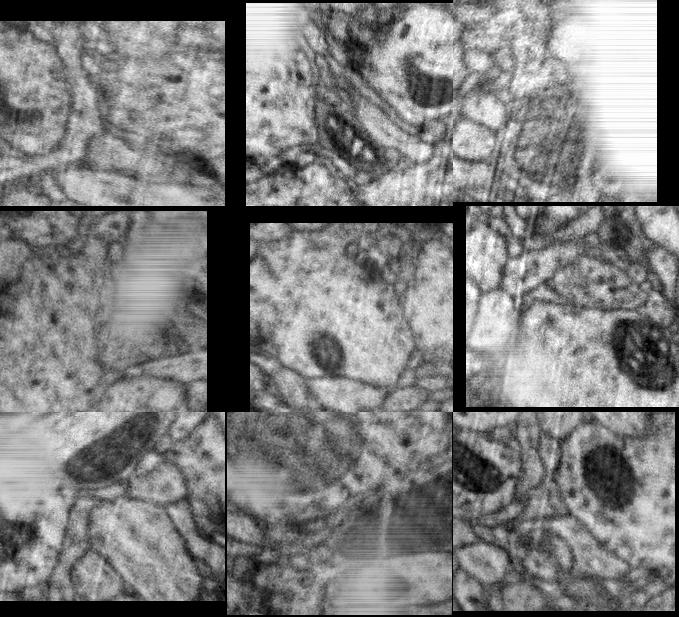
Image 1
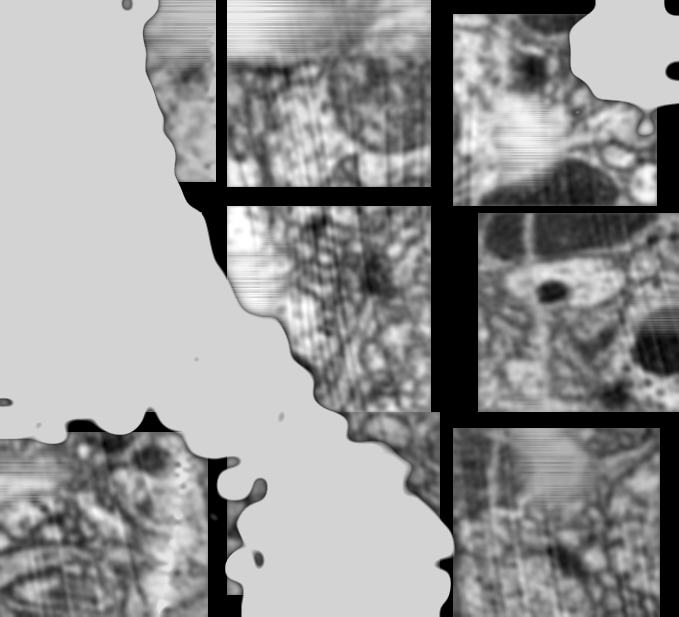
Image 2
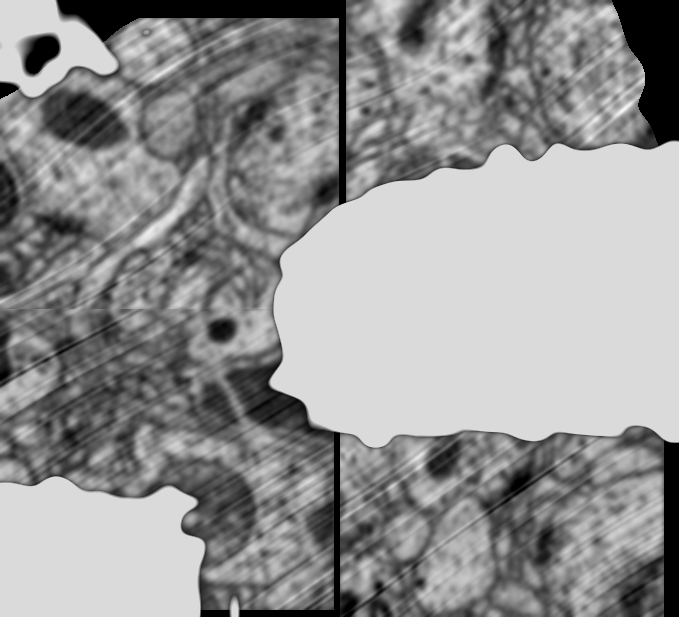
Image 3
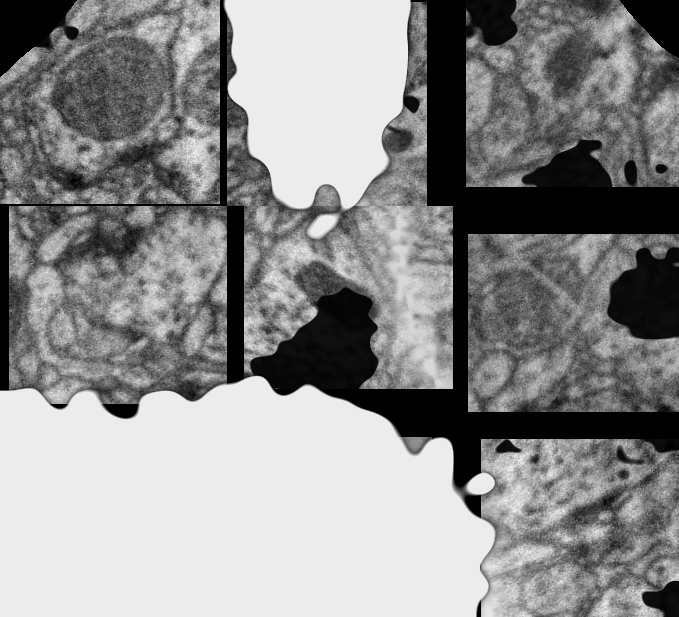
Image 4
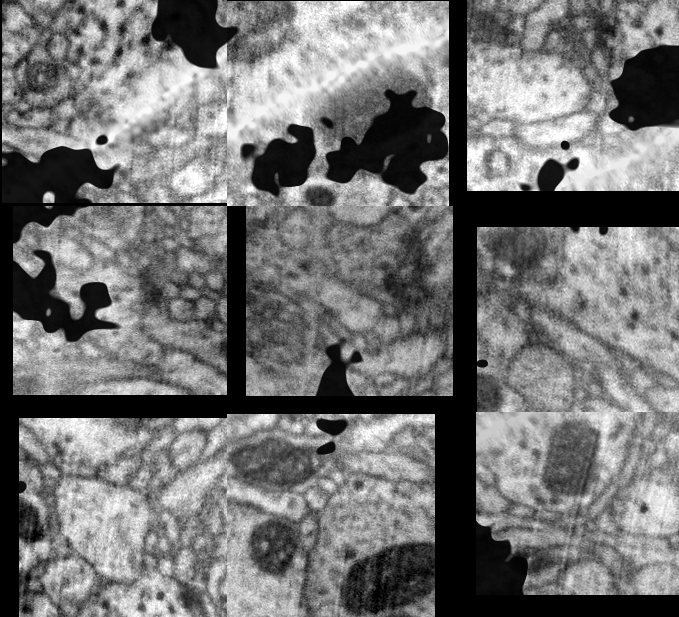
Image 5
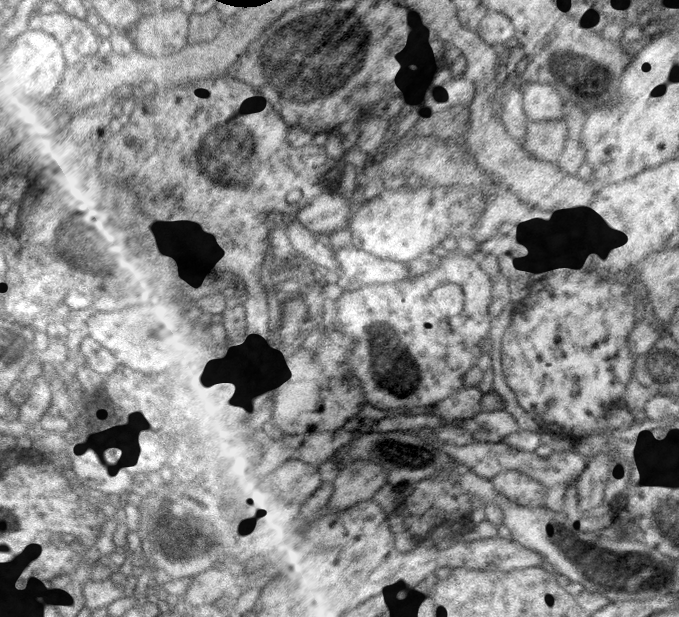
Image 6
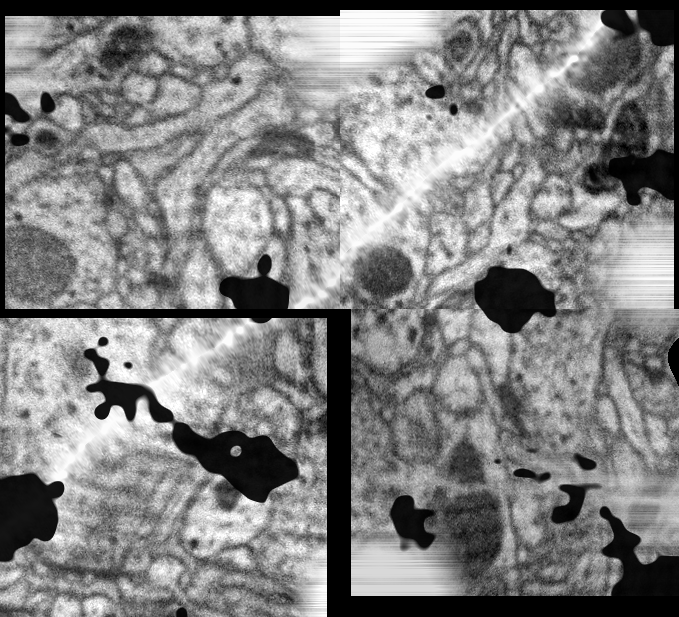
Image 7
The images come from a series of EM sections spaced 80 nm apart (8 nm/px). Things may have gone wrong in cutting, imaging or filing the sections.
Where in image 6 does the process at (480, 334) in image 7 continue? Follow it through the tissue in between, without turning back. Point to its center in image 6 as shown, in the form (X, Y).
(361, 481)

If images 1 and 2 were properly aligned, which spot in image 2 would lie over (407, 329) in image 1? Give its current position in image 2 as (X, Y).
(259, 181)

